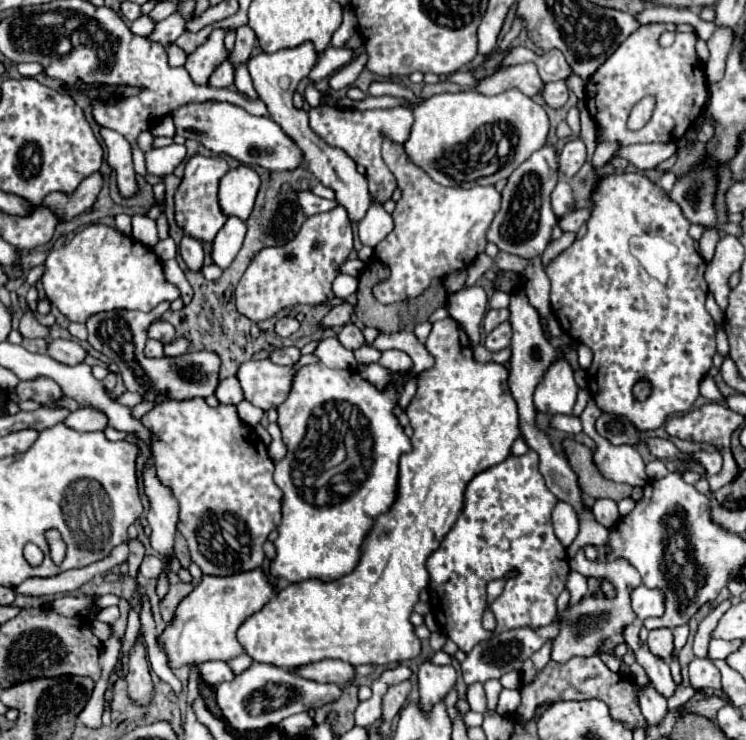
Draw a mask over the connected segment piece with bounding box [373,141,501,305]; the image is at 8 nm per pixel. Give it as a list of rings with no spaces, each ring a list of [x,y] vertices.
[[[391,141],[383,143],[383,161],[403,193],[393,211],[395,229],[375,247],[375,257],[389,265],[391,275],[373,287],[373,295],[379,303],[391,305],[423,295],[432,279],[467,269],[473,259],[485,251],[485,233],[499,209],[501,193],[493,185],[471,189],[443,187],[407,159],[403,145]]]

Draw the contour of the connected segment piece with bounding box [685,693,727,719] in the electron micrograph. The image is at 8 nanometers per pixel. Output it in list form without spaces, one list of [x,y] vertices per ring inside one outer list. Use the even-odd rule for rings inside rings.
[[[695,693],[695,697],[685,705],[687,709],[691,709],[691,713],[697,713],[697,715],[705,715],[709,719],[715,719],[715,713],[719,707],[727,705],[727,699],[721,699],[721,697],[703,697],[701,693]]]

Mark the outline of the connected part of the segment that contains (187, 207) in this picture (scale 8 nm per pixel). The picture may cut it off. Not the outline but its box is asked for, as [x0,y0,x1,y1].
[175,155,229,243]

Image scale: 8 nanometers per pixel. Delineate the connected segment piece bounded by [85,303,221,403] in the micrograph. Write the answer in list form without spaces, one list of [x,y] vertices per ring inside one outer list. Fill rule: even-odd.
[[[159,303],[151,313],[141,311],[103,311],[99,315],[91,315],[87,319],[87,331],[89,331],[89,345],[103,355],[107,355],[121,373],[123,385],[129,393],[139,393],[143,401],[153,401],[155,397],[175,399],[175,401],[187,401],[195,397],[209,397],[215,393],[215,387],[219,385],[219,369],[221,359],[215,355],[215,351],[189,351],[179,355],[179,363],[171,363],[169,357],[163,357],[163,369],[155,369],[155,361],[147,359],[143,353],[143,343],[147,339],[147,327],[155,317],[161,317],[171,303]]]

